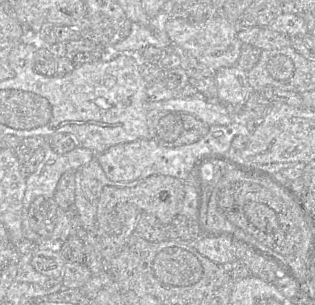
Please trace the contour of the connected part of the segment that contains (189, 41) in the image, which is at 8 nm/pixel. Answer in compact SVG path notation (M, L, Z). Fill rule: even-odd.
M220 17L201 21L169 18L165 30L172 44L188 51L199 63L206 66L214 74L219 68L231 67L237 64L243 43L238 37L239 28L237 23L232 23Z

